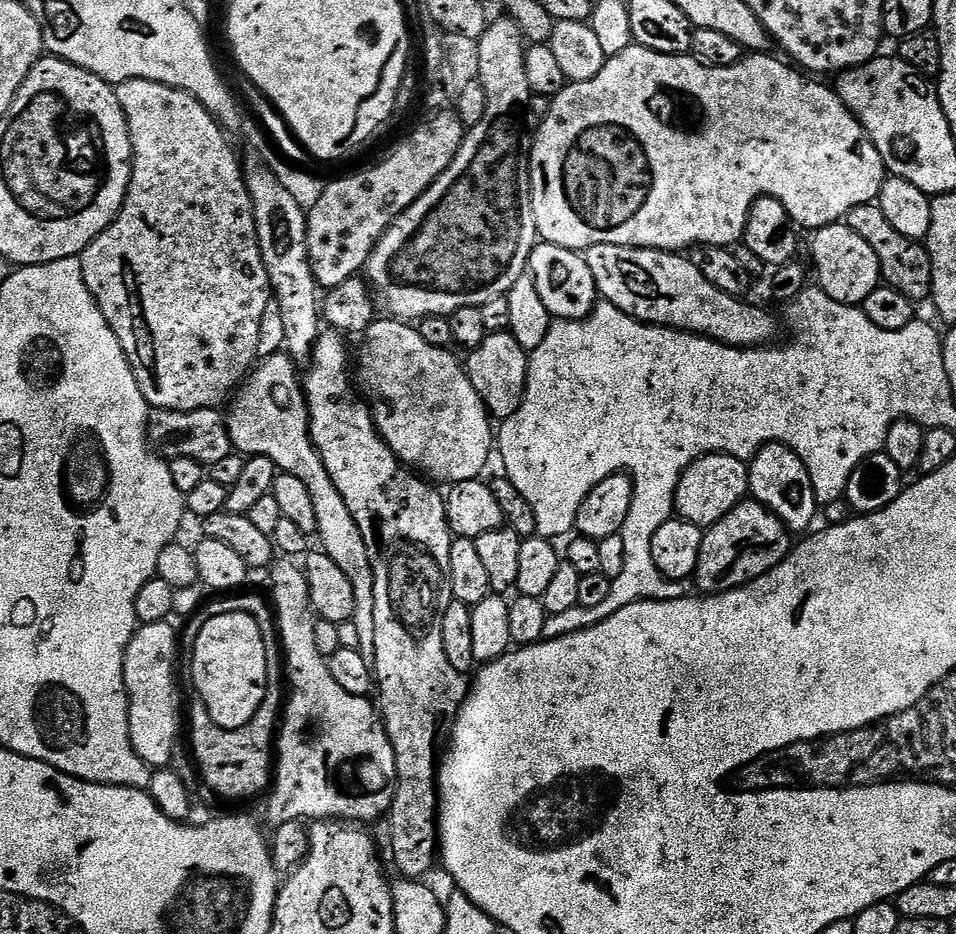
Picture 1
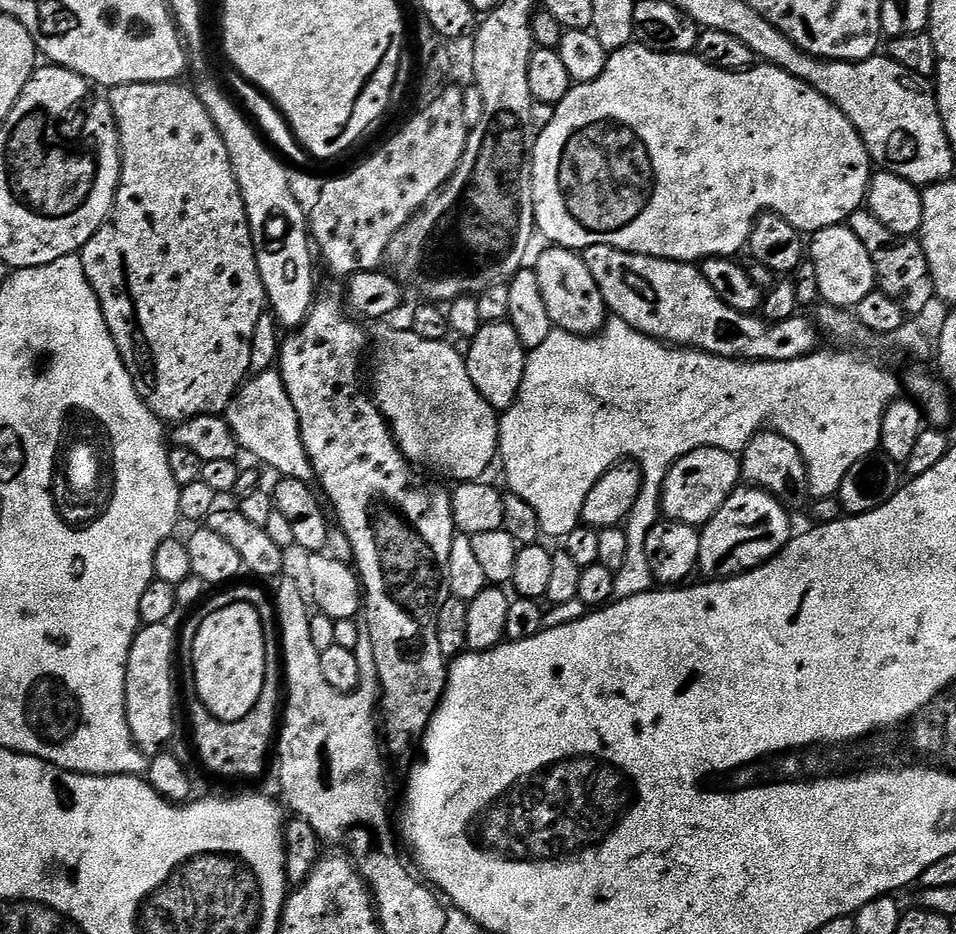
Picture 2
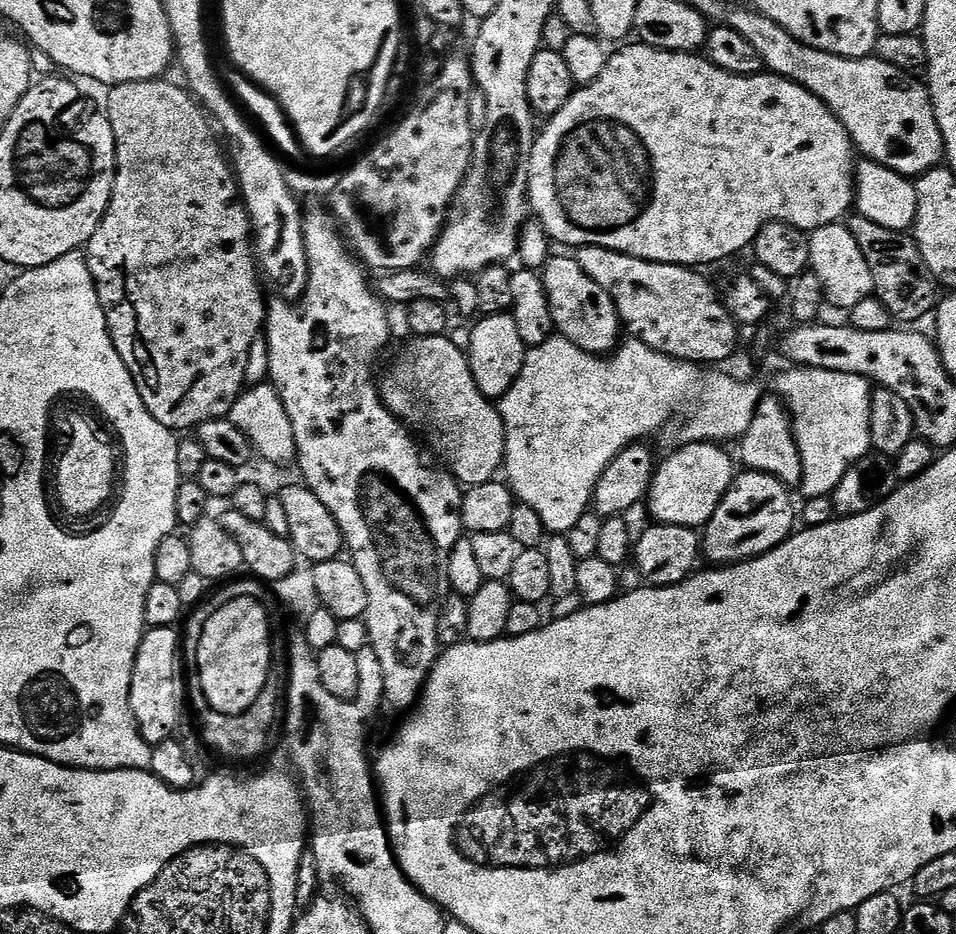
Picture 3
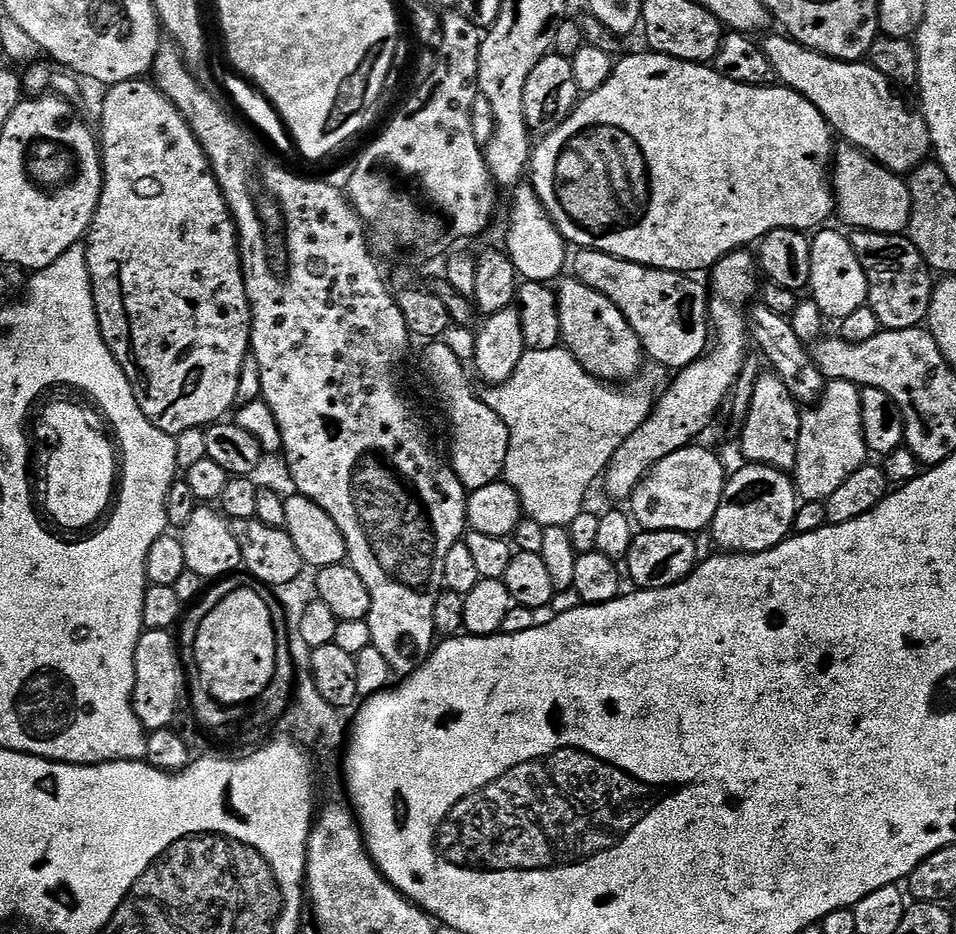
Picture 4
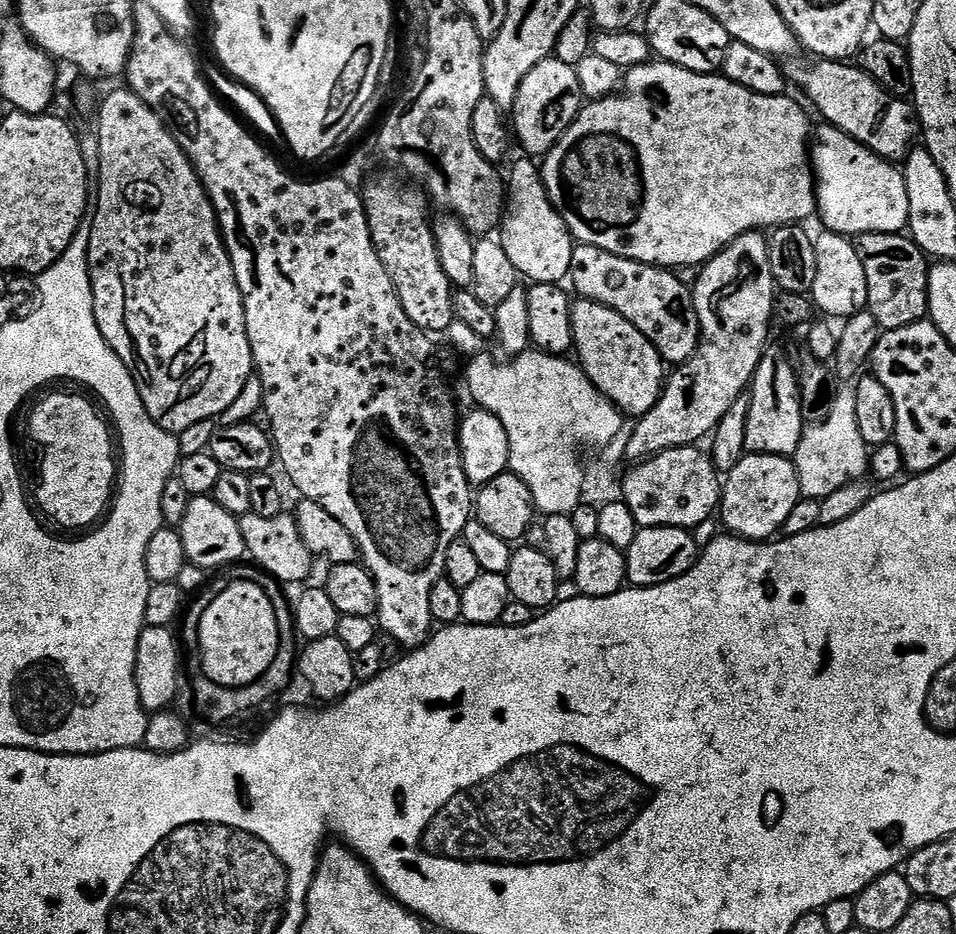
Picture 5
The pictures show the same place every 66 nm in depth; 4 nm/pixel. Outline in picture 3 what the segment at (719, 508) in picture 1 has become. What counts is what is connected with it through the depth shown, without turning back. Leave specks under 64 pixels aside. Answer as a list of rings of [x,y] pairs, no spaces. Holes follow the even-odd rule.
[[[688,442],[664,461],[659,461],[652,474],[652,485],[646,497],[646,509],[658,524],[673,524],[683,528],[703,529],[718,510],[721,498],[732,484],[732,460],[716,442]]]

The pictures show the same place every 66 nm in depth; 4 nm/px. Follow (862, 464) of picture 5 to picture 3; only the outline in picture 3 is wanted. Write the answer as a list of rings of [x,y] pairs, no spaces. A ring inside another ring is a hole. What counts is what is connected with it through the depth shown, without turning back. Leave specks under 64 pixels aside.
[[[792,366],[776,380],[775,395],[784,401],[788,415],[792,418],[792,432],[796,435],[796,445],[802,458],[802,478],[799,487],[804,488],[804,496],[813,500],[819,496],[831,496],[832,491],[842,482],[842,474],[850,470],[873,451],[870,438],[870,402],[873,385],[858,374],[842,374],[821,368]]]

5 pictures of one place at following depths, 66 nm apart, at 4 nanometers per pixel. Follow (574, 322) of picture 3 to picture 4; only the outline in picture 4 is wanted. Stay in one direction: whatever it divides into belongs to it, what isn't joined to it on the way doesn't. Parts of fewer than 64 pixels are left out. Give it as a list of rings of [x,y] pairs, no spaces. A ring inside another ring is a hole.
[[[563,280],[559,281],[561,284],[558,287],[558,318],[563,347],[574,354],[576,361],[590,375],[600,380],[627,382],[633,379],[645,363],[646,353],[640,347],[638,334],[634,334],[630,322],[626,322],[622,310],[618,310],[618,306],[614,306],[606,294],[598,294],[598,290],[580,280]]]

